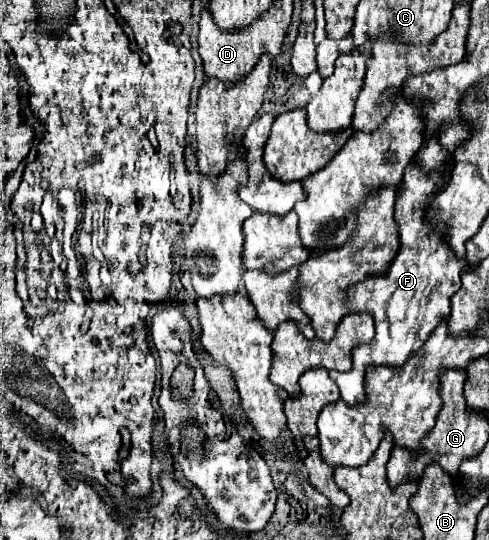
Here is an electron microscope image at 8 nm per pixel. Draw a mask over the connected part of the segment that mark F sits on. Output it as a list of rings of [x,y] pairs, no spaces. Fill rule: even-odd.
[[[433,138],[429,140],[415,164],[405,168],[405,190],[401,192],[399,200],[395,202],[395,222],[399,224],[399,252],[395,254],[389,270],[385,274],[371,274],[363,282],[357,282],[347,288],[345,294],[345,308],[349,312],[367,312],[375,320],[375,338],[367,344],[357,344],[353,348],[353,368],[349,372],[329,372],[331,380],[339,386],[341,398],[347,406],[363,404],[365,394],[365,372],[367,366],[391,366],[401,368],[429,338],[429,334],[447,320],[449,314],[449,298],[461,286],[461,270],[467,268],[467,260],[455,258],[451,248],[435,234],[427,230],[423,222],[423,214],[429,208],[429,196],[435,190],[433,180],[427,178],[431,170],[443,170],[447,160],[447,152],[439,148],[439,142]]]

